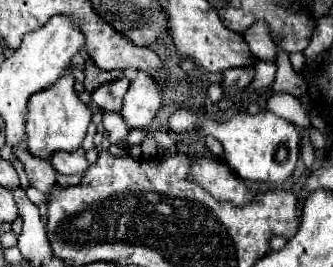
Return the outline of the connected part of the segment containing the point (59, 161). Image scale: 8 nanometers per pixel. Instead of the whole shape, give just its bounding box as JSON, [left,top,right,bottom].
[50,149,88,175]

